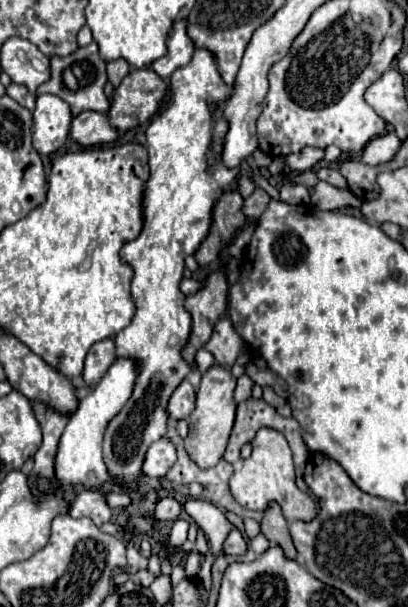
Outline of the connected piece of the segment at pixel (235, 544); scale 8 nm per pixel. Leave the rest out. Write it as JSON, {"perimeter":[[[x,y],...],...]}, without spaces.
{"perimeter":[[[237,528],[231,530],[229,536],[223,542],[223,552],[225,554],[237,554],[239,556],[239,554],[245,554],[245,550],[247,550],[247,544],[245,544],[241,532]]]}

